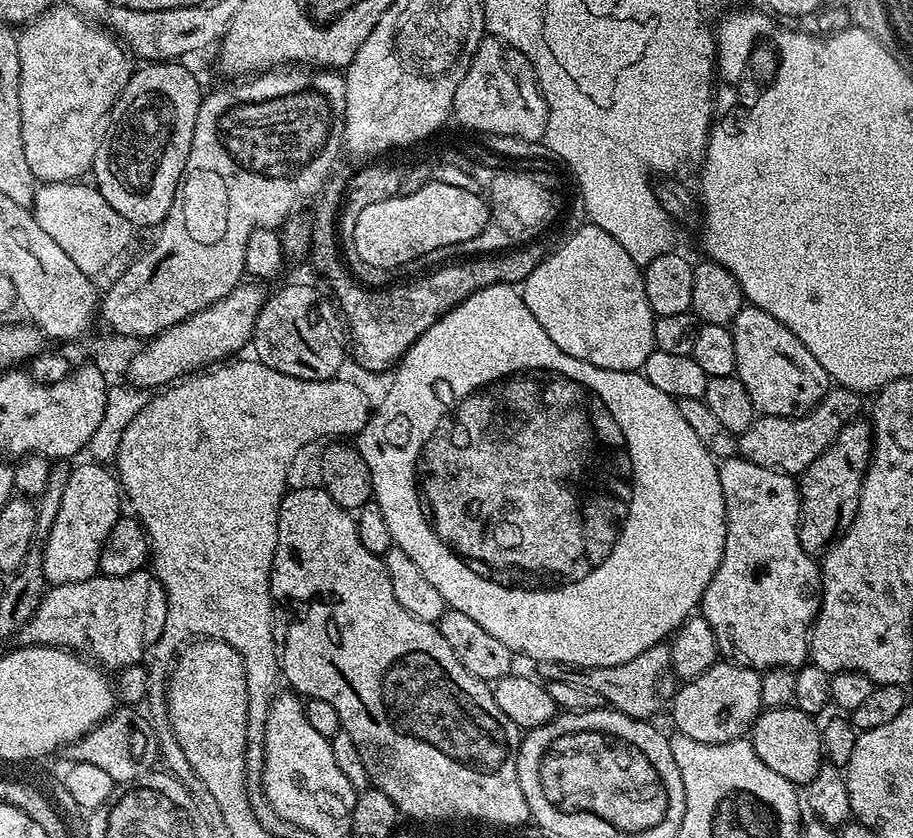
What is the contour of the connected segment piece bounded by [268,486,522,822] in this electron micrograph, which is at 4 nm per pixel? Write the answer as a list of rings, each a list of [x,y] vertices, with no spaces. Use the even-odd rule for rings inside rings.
[[[301,486],[285,491],[282,502],[280,503],[280,513],[278,514],[278,538],[276,539],[276,553],[274,554],[274,562],[272,563],[272,577],[268,583],[272,588],[272,599],[273,601],[280,602],[288,600],[286,602],[287,607],[294,613],[294,619],[291,621],[289,626],[289,636],[287,640],[283,641],[282,644],[282,676],[285,681],[287,679],[293,684],[295,691],[304,698],[314,699],[325,699],[326,702],[330,702],[331,706],[336,709],[338,718],[340,719],[340,727],[346,734],[350,734],[353,738],[353,742],[358,748],[358,754],[361,755],[361,760],[365,764],[365,770],[368,772],[368,778],[371,787],[376,788],[378,791],[386,794],[387,798],[394,804],[399,815],[406,818],[409,816],[412,820],[450,820],[450,822],[460,822],[460,812],[466,810],[466,800],[464,800],[464,786],[466,790],[470,786],[478,786],[474,790],[474,796],[478,794],[478,798],[474,798],[476,802],[502,802],[500,806],[506,806],[504,802],[510,802],[510,794],[514,794],[514,802],[518,800],[520,802],[520,795],[522,794],[522,782],[518,782],[518,766],[516,765],[516,755],[520,749],[520,742],[522,739],[522,729],[518,727],[514,722],[510,722],[510,718],[506,714],[502,714],[502,706],[498,706],[498,702],[494,698],[492,688],[490,687],[489,681],[479,680],[474,678],[474,674],[470,674],[470,670],[466,670],[466,666],[462,666],[462,662],[458,662],[458,658],[454,654],[454,650],[450,650],[450,645],[446,642],[446,638],[442,638],[439,627],[436,624],[427,624],[422,622],[418,618],[414,618],[414,614],[410,614],[410,610],[402,610],[402,602],[398,602],[398,598],[394,598],[394,590],[390,586],[390,578],[388,572],[384,568],[384,562],[381,557],[373,554],[370,550],[366,550],[366,546],[362,546],[362,542],[358,538],[358,530],[356,529],[356,521],[353,513],[344,509],[342,506],[334,502],[334,498],[324,491],[323,487],[316,486],[316,488],[307,488],[307,486]]]

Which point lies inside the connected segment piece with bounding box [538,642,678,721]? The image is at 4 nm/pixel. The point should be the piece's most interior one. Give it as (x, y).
(645, 684)

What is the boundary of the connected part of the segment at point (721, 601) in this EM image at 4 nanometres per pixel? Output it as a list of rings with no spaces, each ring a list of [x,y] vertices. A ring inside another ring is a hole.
[[[736,454],[719,461],[718,478],[722,482],[722,490],[724,491],[728,529],[726,530],[724,553],[720,559],[720,565],[716,568],[716,573],[712,575],[712,581],[706,586],[704,599],[698,605],[699,611],[710,626],[710,630],[714,630],[716,647],[723,655],[724,652],[728,655],[725,657],[757,670],[774,668],[799,669],[810,656],[810,633],[812,624],[816,621],[816,614],[820,610],[818,597],[822,592],[822,568],[813,556],[800,545],[800,490],[797,481],[787,472],[779,472],[773,468],[763,468]]]

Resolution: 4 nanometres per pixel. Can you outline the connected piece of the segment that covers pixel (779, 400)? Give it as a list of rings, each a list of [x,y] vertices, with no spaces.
[[[745,306],[734,318],[730,325],[734,344],[734,358],[736,369],[734,375],[746,386],[746,394],[750,394],[750,402],[756,407],[757,413],[762,416],[805,416],[812,408],[820,405],[820,400],[825,396],[830,387],[828,372],[806,350],[806,346],[797,336],[787,328],[774,314],[766,314],[766,310]]]

